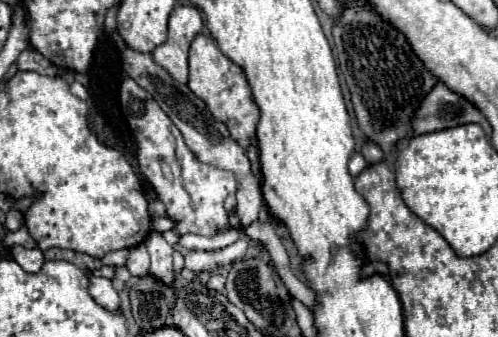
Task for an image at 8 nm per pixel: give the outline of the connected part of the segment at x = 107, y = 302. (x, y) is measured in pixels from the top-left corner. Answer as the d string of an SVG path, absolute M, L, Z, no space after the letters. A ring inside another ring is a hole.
M90 275L90 285L88 293L94 297L98 305L102 305L108 311L116 311L120 307L120 297L112 287L112 281L100 275Z

